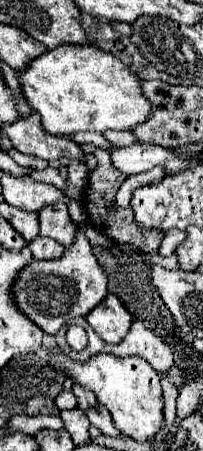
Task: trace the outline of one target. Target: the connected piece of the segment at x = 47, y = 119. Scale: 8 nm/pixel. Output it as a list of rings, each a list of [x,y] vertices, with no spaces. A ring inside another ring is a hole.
[[[62,44],[54,50],[46,50],[42,56],[34,58],[26,70],[18,72],[20,90],[32,112],[40,116],[42,128],[52,136],[76,134],[80,130],[130,130],[142,124],[150,114],[150,102],[140,90],[140,80],[112,54],[92,46],[92,44]]]

